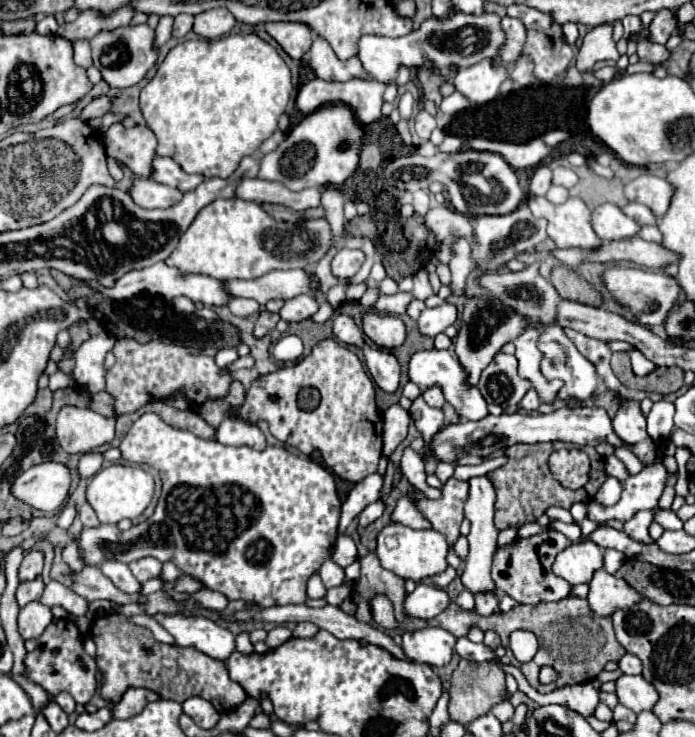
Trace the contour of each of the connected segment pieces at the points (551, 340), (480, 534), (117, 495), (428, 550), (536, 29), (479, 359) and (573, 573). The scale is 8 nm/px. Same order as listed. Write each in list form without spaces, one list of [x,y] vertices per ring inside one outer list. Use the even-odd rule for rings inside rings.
[[[561,326],[541,328],[541,352],[545,354],[545,362],[541,362],[545,378],[561,378],[565,382],[561,398],[589,398],[601,386],[593,364],[569,342]]]
[[[485,476],[471,478],[469,486],[471,486],[471,494],[469,494],[469,502],[465,504],[465,518],[471,522],[471,532],[467,534],[469,556],[465,558],[465,568],[461,572],[461,582],[473,594],[479,594],[479,592],[493,592],[493,594],[497,594],[495,582],[491,578],[491,562],[493,562],[493,554],[497,550],[497,532],[499,532],[495,528],[495,524],[493,524],[495,490],[493,490],[491,482]]]
[[[111,464],[107,468],[101,468],[91,484],[87,486],[87,502],[97,512],[97,518],[103,524],[119,522],[125,518],[139,518],[143,510],[149,506],[153,498],[153,478],[139,466],[123,466],[123,464]]]
[[[389,524],[385,526],[377,536],[377,558],[385,570],[391,570],[393,574],[419,582],[425,576],[435,576],[447,568],[447,552],[449,544],[445,536],[437,530],[413,530],[403,524]]]
[[[513,4],[507,8],[507,16],[511,18],[517,18],[525,24],[527,28],[527,42],[521,50],[521,54],[529,56],[531,62],[533,62],[533,74],[539,82],[553,82],[557,80],[569,66],[571,58],[575,56],[573,52],[573,46],[567,44],[563,32],[561,32],[561,24],[557,24],[551,14],[545,14],[545,12],[539,12],[535,8],[529,8],[529,6],[521,6],[521,4]]]
[[[473,296],[467,298],[463,314],[461,314],[461,324],[459,332],[455,336],[455,354],[459,358],[459,364],[467,372],[467,384],[477,386],[481,372],[493,356],[511,340],[515,340],[519,334],[523,334],[527,328],[533,328],[533,322],[525,318],[523,314],[515,312],[511,306],[503,304],[497,298],[483,298],[483,296]]]
[[[575,542],[557,554],[553,572],[565,578],[571,586],[591,582],[595,570],[603,568],[603,550],[595,542]]]

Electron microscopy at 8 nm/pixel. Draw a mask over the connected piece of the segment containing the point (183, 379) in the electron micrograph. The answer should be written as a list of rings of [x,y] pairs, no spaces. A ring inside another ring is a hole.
[[[133,338],[117,340],[113,346],[115,366],[107,372],[105,390],[115,398],[117,416],[139,410],[143,404],[153,400],[165,400],[175,394],[183,394],[191,408],[201,408],[207,400],[225,398],[233,376],[215,364],[213,356],[201,354],[199,348],[165,344],[161,340],[151,340],[139,344]]]

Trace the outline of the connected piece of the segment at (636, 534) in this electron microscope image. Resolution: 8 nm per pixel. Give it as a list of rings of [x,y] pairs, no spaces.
[[[653,508],[653,510],[643,510],[643,512],[637,512],[631,520],[625,522],[625,534],[641,544],[649,544],[654,540],[649,535],[649,526],[653,522],[653,516],[657,514],[659,508]]]

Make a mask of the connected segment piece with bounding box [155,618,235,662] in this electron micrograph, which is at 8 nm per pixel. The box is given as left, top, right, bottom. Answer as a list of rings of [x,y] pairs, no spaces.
[[[155,618],[179,646],[193,646],[195,650],[227,662],[235,652],[235,636],[219,626],[209,622],[209,618]]]

